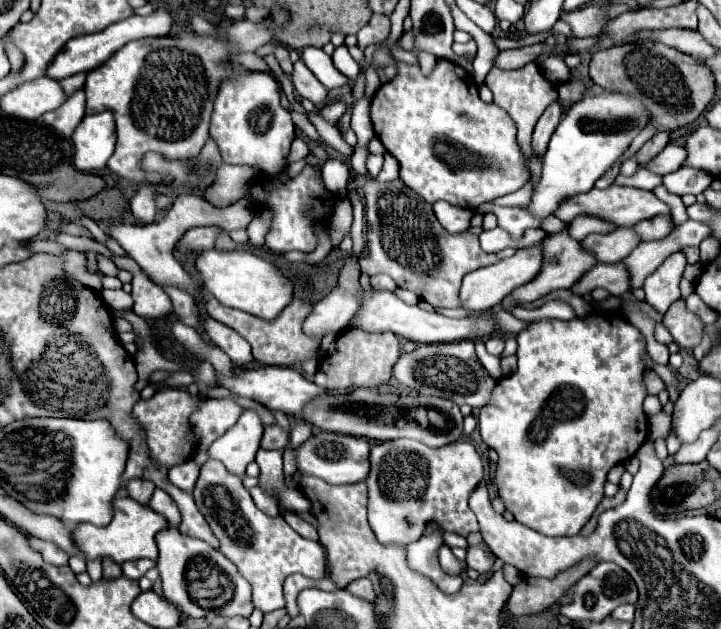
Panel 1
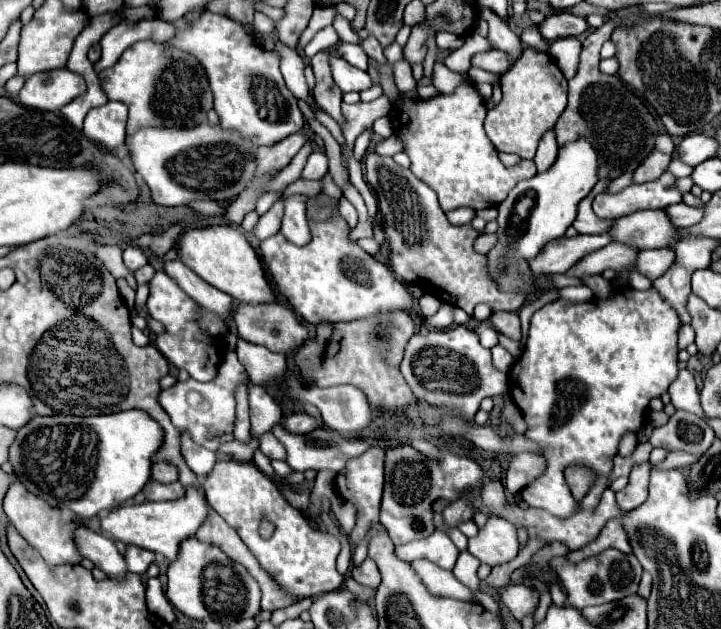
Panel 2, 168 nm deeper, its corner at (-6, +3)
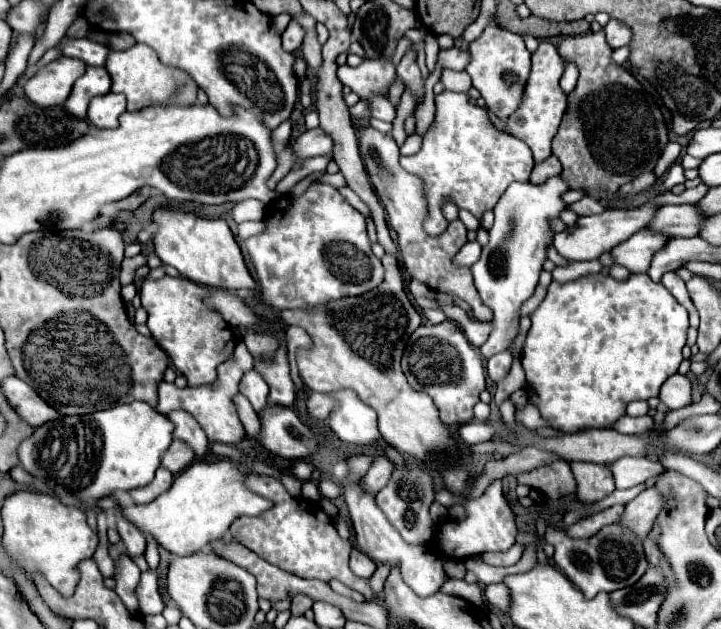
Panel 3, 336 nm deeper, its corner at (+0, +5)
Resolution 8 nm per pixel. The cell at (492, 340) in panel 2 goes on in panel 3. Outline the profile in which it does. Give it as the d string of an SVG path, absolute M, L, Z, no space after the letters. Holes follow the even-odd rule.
M560 176L550 178L546 184L522 184L514 182L508 186L504 196L494 208L494 226L490 228L490 244L482 248L482 258L472 266L474 284L480 292L482 302L492 308L492 334L480 346L484 358L510 348L512 340L518 336L520 328L520 306L534 294L542 264L546 260L546 246L552 242L552 230L548 218L556 218L566 204L562 202L562 192L566 184Z

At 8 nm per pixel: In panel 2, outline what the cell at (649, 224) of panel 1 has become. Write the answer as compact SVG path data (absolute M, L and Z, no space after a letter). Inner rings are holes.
M684 202L672 204L672 206L666 208L666 214L668 214L670 222L674 226L678 226L678 228L682 228L682 226L694 226L696 222L700 222L702 212L704 212L704 208L692 208L692 206L686 206Z

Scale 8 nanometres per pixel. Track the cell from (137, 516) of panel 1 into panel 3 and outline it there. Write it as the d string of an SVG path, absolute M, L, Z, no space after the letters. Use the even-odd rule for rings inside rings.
M194 460L186 470L174 476L172 486L142 506L124 508L124 516L144 534L154 536L160 546L178 556L190 556L210 542L226 536L230 524L240 516L258 516L274 502L248 490L244 480L248 472L228 460Z

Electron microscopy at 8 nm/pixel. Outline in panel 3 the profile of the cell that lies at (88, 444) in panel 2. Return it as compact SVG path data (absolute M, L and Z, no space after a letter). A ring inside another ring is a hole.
M130 402L86 416L66 416L66 418L52 420L36 428L34 434L20 444L18 456L20 456L20 466L24 466L32 476L38 478L36 484L38 490L42 488L44 492L50 492L58 498L74 496L82 502L98 500L118 490L132 490L150 484L156 468L160 466L162 454L168 450L168 446L174 440L172 432L174 432L174 424L166 414L160 414L148 402Z

